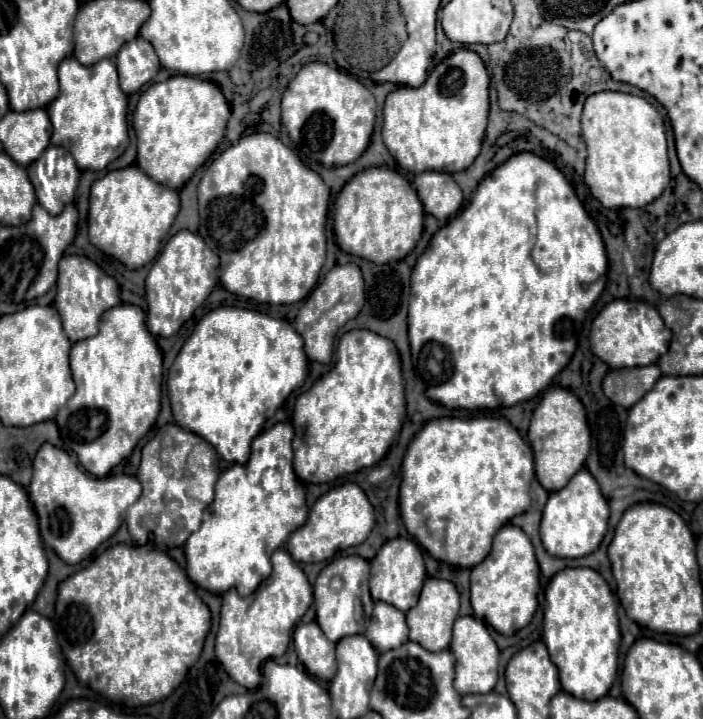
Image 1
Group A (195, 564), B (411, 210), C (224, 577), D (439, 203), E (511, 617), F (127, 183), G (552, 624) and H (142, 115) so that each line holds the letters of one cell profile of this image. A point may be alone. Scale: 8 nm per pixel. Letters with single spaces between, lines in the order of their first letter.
A C
B
D
E
F
G
H

